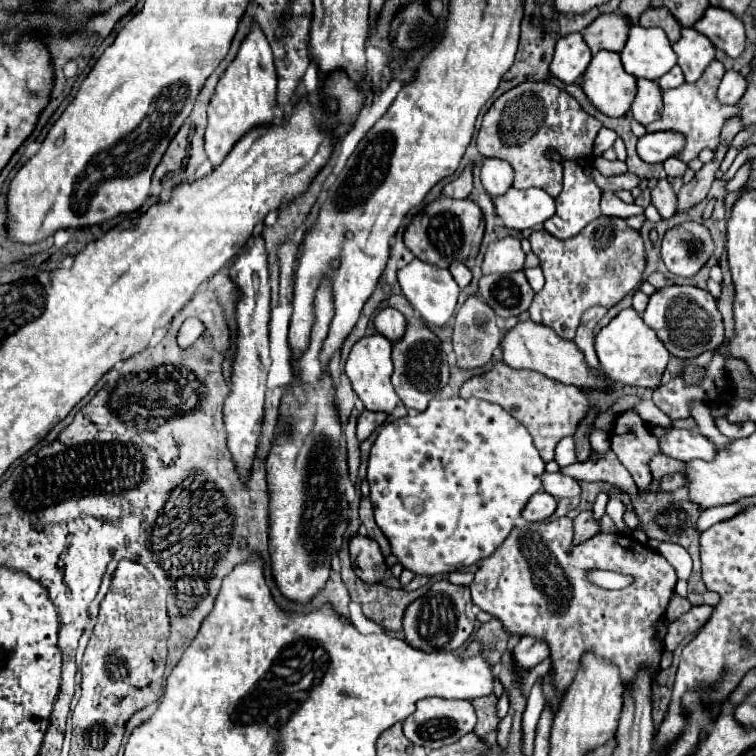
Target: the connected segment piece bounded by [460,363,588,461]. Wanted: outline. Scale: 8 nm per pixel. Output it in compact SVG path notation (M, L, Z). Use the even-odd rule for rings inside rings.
M496 363L490 371L464 381L464 385L460 387L460 397L478 397L504 407L514 419L518 419L528 429L544 461L554 459L556 443L572 435L580 417L584 417L584 413L588 411L588 401L584 399L584 393L578 387L552 381L536 371L512 369L504 363Z

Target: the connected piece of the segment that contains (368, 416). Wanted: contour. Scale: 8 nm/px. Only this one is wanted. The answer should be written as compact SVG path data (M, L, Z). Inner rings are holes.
M364 409L364 411L360 413L360 417L358 417L358 427L356 427L358 439L360 439L360 441L368 439L370 433L386 421L386 417L388 417L388 415L382 413L382 411L374 411L374 413L372 413L372 411Z

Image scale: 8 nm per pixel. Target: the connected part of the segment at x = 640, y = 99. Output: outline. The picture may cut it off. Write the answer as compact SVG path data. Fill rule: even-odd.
M638 81L638 93L632 103L632 115L642 125L648 125L662 115L662 91L658 87L660 85L656 81Z

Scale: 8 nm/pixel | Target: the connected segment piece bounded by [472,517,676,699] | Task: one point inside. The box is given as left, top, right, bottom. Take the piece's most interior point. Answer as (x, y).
(534, 584)

